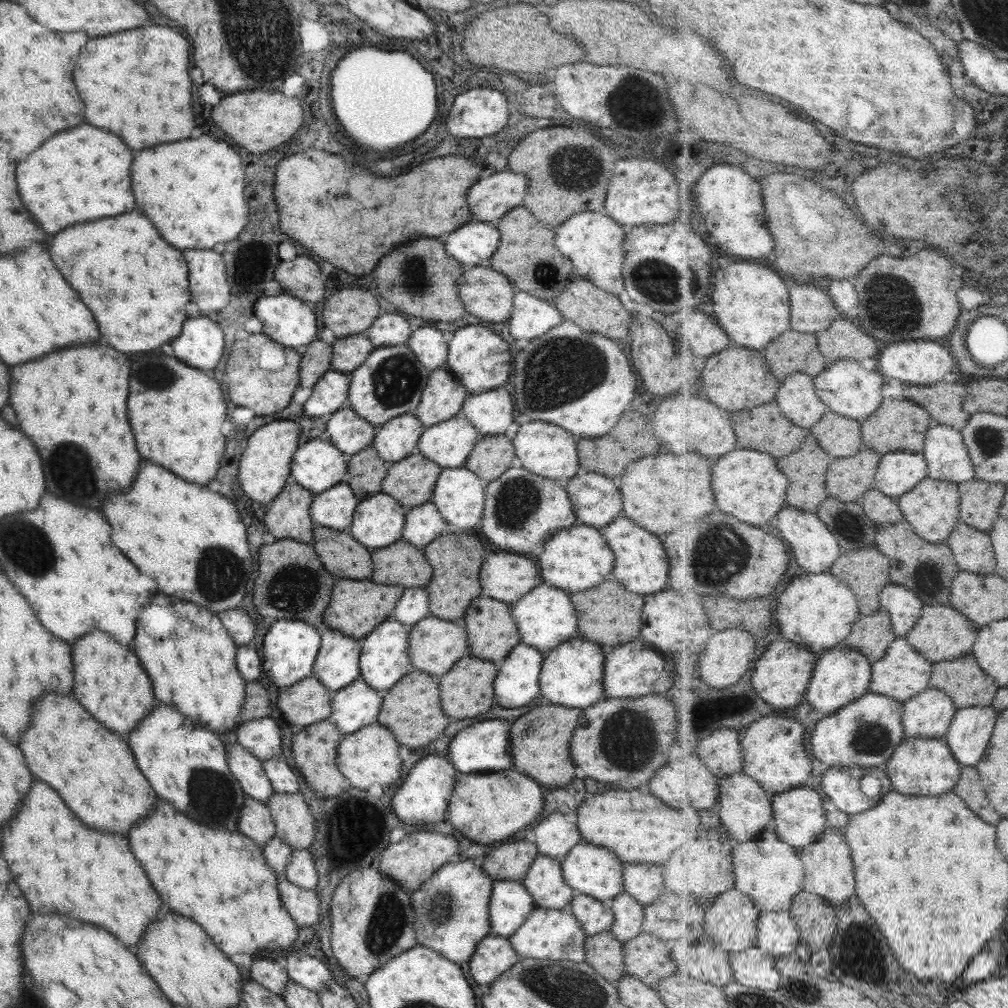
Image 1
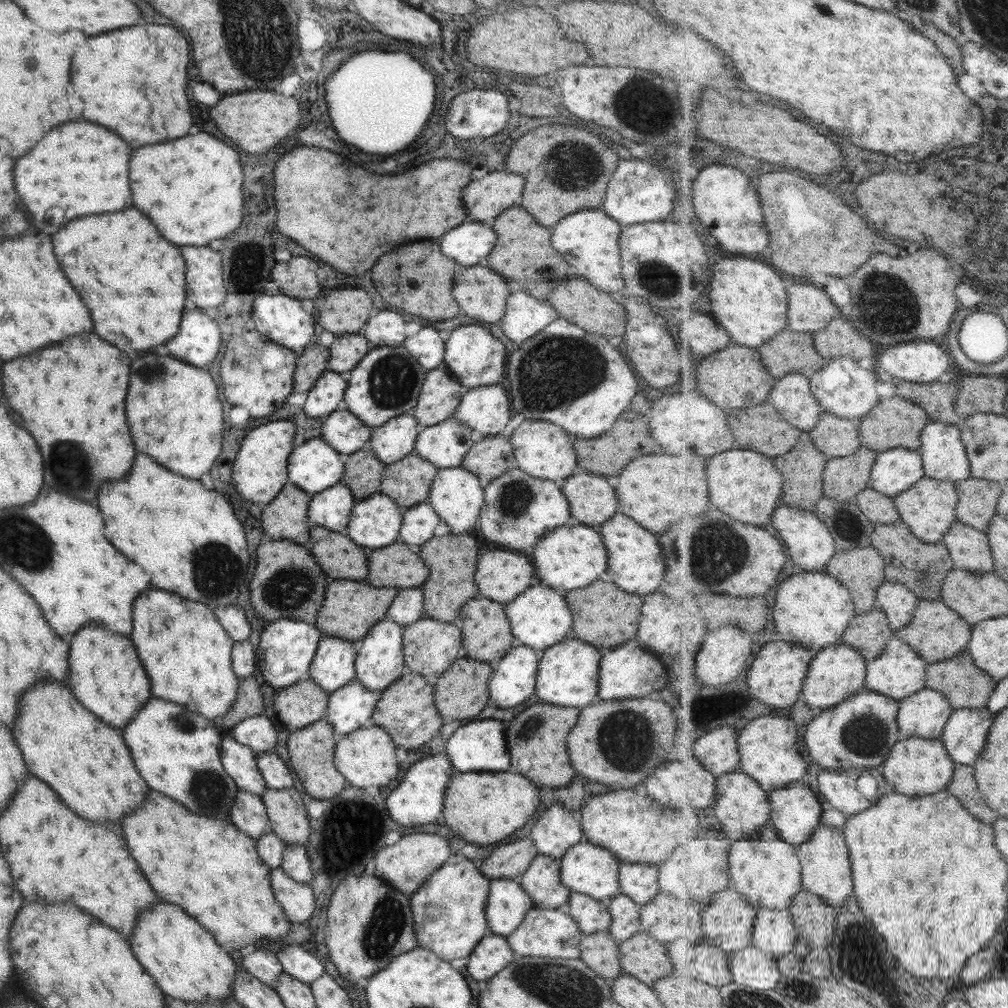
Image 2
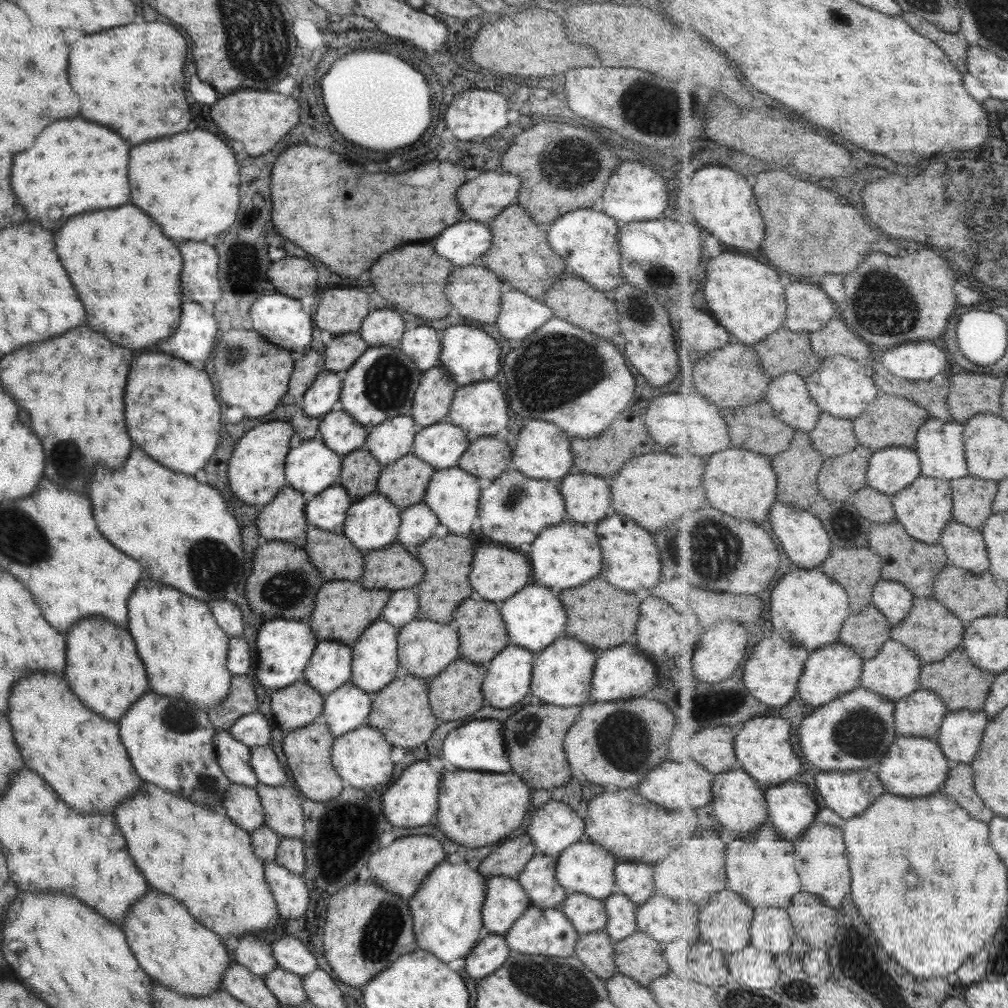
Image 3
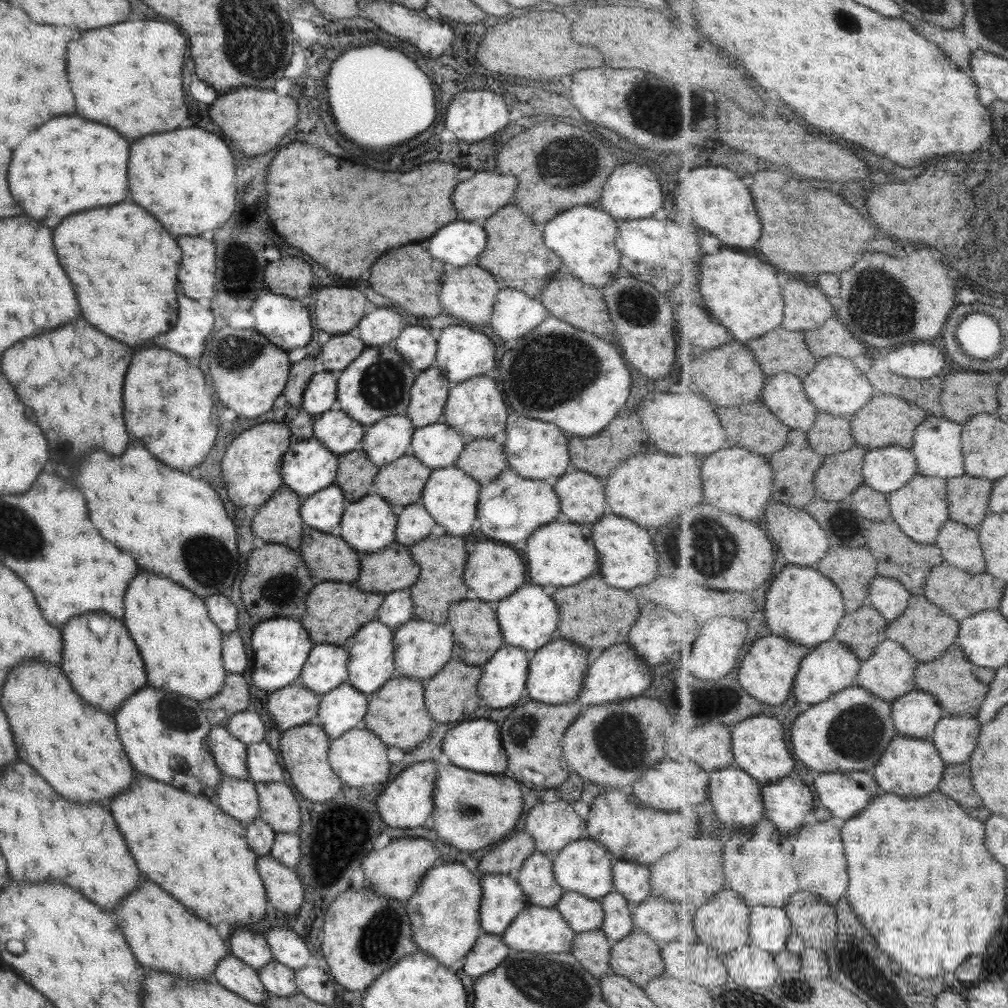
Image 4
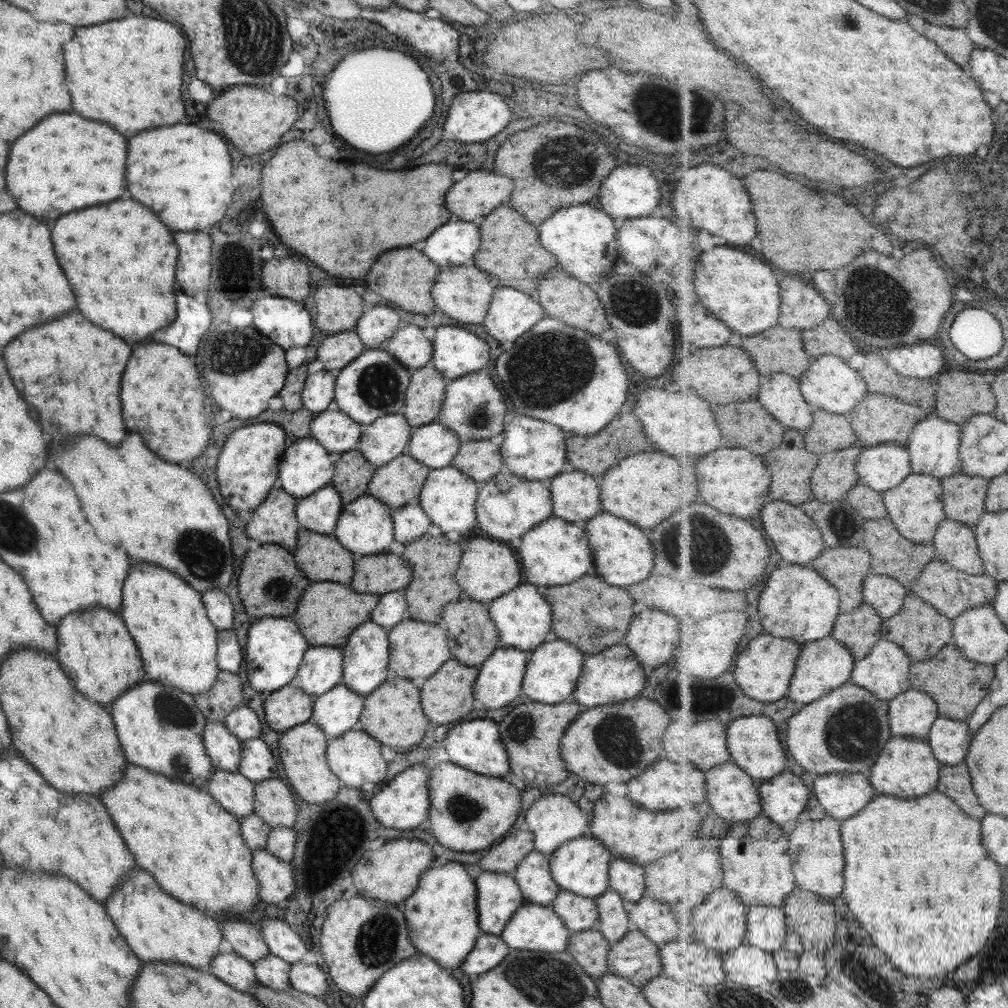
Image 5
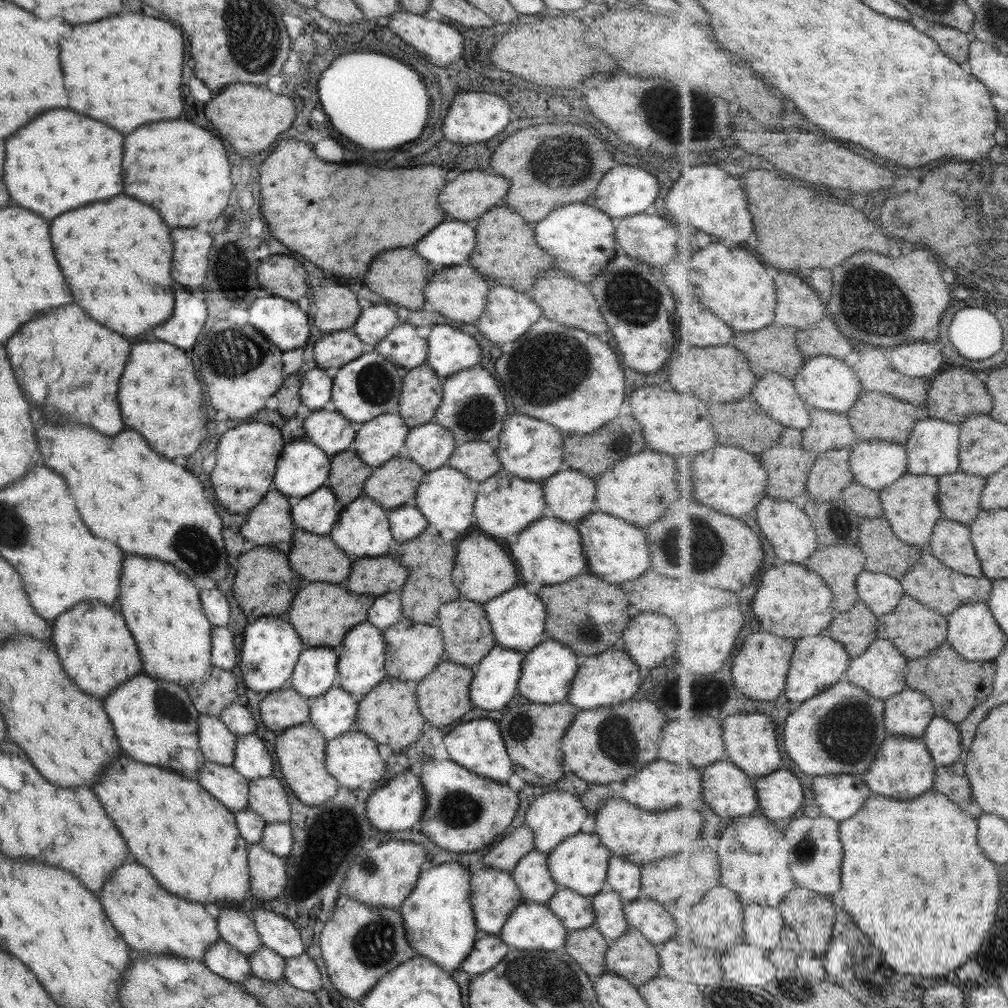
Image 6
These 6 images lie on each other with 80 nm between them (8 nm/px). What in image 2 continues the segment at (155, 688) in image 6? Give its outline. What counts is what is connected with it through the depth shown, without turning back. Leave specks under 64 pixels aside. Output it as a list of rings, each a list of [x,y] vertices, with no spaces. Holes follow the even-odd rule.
[[[149,698],[123,726],[121,730],[123,740],[131,752],[131,758],[135,762],[135,768],[139,776],[145,780],[145,784],[151,790],[157,790],[161,794],[167,794],[169,798],[175,798],[175,802],[181,802],[189,810],[203,810],[211,818],[221,818],[221,822],[230,822],[225,819],[227,812],[233,808],[235,802],[235,783],[222,769],[220,763],[219,741],[222,733],[216,730],[214,724],[200,714],[187,710],[184,706],[179,706],[176,702],[161,700],[161,698]]]

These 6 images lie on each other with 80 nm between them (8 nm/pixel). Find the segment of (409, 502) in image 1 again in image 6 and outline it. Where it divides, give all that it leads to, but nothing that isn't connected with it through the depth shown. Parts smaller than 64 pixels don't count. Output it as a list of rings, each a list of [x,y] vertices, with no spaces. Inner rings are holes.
[[[403,453],[372,469],[362,492],[386,512],[412,501],[425,470]]]

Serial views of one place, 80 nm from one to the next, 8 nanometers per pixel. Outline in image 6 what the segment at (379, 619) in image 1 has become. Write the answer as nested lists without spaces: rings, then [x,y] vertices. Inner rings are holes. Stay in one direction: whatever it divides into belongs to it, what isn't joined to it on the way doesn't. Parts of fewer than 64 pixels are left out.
[[[313,582],[307,588],[301,588],[295,598],[289,602],[287,622],[297,633],[303,646],[327,647],[338,649],[344,634],[355,625],[366,620],[366,610],[374,601],[374,596],[369,594],[350,593],[341,586],[331,586],[327,582]]]

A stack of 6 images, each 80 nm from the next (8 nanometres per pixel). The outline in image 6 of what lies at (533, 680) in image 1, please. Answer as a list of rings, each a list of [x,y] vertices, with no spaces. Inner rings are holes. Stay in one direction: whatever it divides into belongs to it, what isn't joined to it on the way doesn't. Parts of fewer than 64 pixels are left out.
[[[493,645],[473,668],[469,684],[469,700],[472,706],[483,710],[499,710],[517,688],[521,661],[524,653]]]

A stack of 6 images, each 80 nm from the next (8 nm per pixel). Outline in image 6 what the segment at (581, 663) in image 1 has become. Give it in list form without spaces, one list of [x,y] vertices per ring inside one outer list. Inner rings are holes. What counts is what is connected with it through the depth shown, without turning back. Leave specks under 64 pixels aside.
[[[548,638],[535,645],[530,651],[524,652],[520,666],[520,675],[517,681],[519,690],[519,702],[535,704],[555,704],[565,702],[568,686],[575,676],[576,667],[575,654],[571,654],[570,648],[563,648],[556,640]]]

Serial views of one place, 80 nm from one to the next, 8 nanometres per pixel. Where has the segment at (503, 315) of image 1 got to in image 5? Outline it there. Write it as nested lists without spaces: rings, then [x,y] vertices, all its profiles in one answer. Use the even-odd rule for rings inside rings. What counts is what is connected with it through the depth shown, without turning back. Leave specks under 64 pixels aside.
[[[455,266],[455,268],[447,268],[447,272],[437,273],[435,284],[431,286],[430,292],[435,308],[438,308],[445,316],[459,322],[467,322],[467,324],[482,324],[493,288],[495,288],[493,280],[478,268]]]

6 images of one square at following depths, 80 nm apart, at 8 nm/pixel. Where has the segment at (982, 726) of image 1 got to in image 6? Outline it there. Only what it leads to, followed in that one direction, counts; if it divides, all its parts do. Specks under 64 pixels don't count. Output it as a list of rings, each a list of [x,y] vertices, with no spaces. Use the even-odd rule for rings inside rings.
[[[935,717],[927,727],[922,741],[929,747],[937,765],[949,766],[961,760],[962,734],[957,723]]]

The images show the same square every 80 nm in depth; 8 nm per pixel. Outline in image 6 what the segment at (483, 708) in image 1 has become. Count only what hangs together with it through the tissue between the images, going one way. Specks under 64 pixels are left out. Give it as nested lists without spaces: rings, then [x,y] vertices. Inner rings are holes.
[[[445,659],[435,665],[435,668],[415,686],[415,700],[419,714],[435,728],[447,726],[453,720],[461,718],[467,710],[471,710],[469,697],[467,696],[467,686],[471,680],[473,668],[463,668],[463,666],[449,662]]]

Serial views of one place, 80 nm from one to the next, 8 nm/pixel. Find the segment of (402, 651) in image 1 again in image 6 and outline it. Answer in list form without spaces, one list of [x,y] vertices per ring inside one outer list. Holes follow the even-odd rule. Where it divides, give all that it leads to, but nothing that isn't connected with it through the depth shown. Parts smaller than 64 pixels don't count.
[[[366,620],[352,626],[342,638],[342,642],[336,649],[336,685],[359,702],[364,694],[367,694],[376,684],[386,677],[384,669],[384,640],[382,631],[371,626]]]

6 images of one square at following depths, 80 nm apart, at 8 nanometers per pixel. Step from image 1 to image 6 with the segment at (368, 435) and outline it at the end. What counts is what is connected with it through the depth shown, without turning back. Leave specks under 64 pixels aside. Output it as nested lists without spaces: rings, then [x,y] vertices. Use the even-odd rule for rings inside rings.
[[[311,411],[302,422],[304,438],[331,457],[351,448],[355,430],[349,423],[337,411]]]

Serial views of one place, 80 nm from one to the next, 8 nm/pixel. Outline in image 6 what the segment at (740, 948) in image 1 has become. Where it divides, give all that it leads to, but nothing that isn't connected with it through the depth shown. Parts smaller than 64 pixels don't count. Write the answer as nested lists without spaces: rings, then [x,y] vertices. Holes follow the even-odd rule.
[[[721,884],[703,894],[701,902],[692,908],[691,920],[689,920],[689,916],[683,916],[683,920],[677,920],[675,924],[677,924],[677,928],[683,928],[683,932],[689,932],[689,928],[691,928],[691,932],[695,934],[691,940],[699,942],[700,945],[709,947],[722,955],[746,942],[744,905],[734,890]]]

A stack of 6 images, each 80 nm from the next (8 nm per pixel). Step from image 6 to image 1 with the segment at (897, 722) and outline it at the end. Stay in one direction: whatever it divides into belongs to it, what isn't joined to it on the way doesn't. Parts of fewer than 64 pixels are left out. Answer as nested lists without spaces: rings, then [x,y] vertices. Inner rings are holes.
[[[929,687],[906,700],[902,714],[905,737],[945,738],[958,707],[945,690]]]

